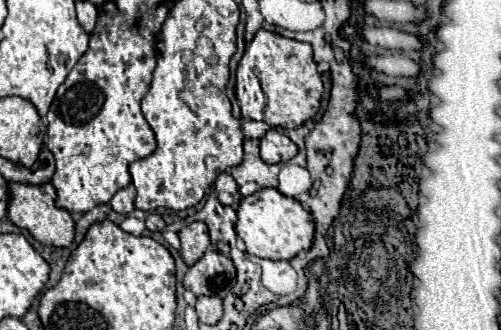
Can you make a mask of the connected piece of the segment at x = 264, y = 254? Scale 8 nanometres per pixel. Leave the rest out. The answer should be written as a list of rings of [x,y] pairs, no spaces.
[[[262,188],[252,196],[246,196],[238,204],[236,234],[246,244],[246,252],[256,258],[290,260],[298,252],[308,250],[314,238],[314,218],[294,198],[282,196],[276,188]]]

